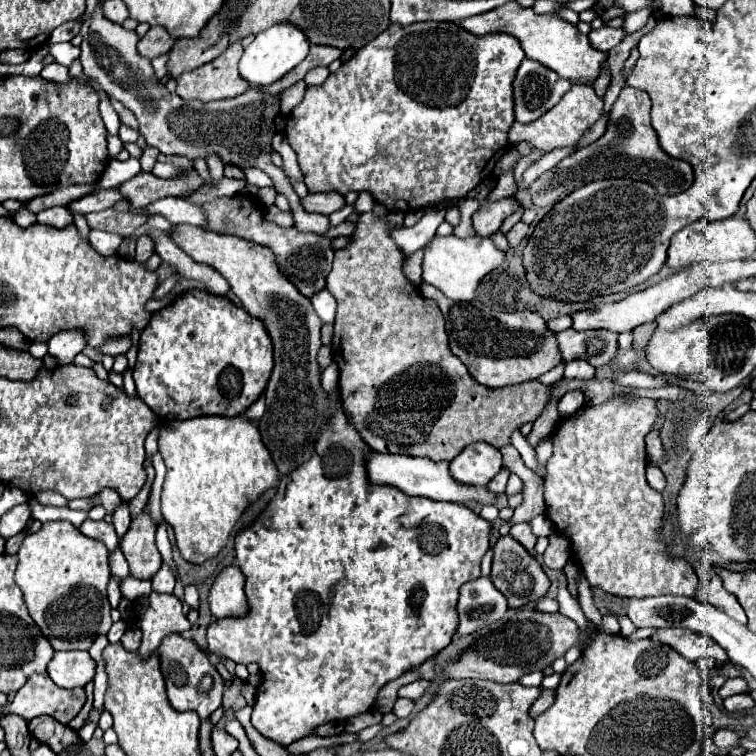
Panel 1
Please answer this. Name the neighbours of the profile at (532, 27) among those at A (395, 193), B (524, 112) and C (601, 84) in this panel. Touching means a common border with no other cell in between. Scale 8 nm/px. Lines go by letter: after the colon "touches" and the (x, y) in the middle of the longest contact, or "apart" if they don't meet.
A: touches (492, 33)
B: touches (549, 69)
C: touches (599, 72)

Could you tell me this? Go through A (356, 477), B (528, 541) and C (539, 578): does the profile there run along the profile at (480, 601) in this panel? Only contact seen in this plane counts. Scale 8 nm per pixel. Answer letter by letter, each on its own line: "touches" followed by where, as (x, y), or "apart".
A: touches (457, 600)
B: apart
C: touches (500, 591)

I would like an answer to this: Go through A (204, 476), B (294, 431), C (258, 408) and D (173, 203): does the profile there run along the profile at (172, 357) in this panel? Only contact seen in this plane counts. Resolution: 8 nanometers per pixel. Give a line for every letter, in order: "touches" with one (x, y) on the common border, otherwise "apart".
A: touches (201, 416)
B: touches (270, 340)
C: touches (251, 404)
D: apart

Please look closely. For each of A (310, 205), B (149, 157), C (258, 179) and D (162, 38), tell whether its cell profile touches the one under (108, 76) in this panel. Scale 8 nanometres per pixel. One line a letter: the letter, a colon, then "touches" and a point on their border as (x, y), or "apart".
A: touches (309, 212)
B: touches (154, 148)
C: touches (262, 171)
D: touches (141, 54)

